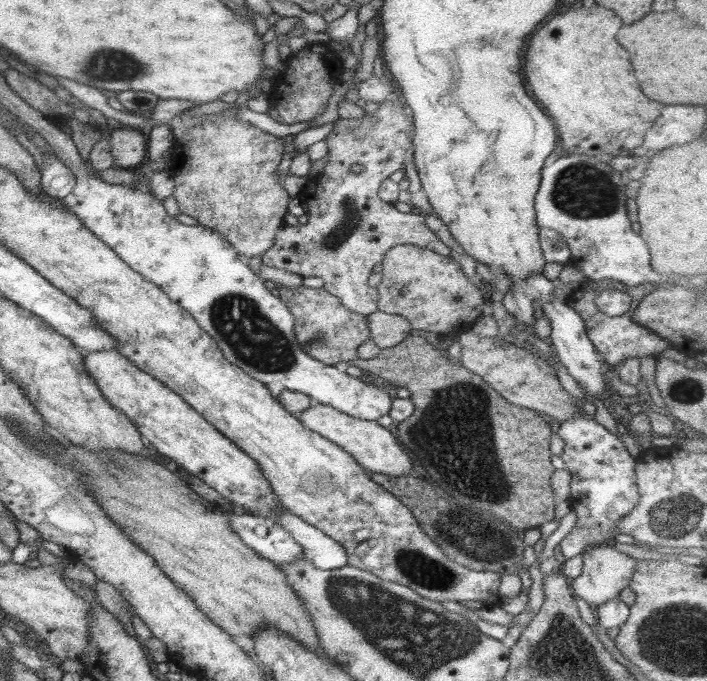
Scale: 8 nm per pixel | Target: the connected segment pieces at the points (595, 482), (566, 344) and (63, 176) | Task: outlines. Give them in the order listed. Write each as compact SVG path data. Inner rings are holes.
M583 413L560 423L557 436L565 446L560 458L570 472L566 508L575 514L574 527L558 543L565 559L581 555L594 545L611 544L620 518L627 516L639 502L636 485L636 459L629 455L624 444L615 435Z
M531 273L524 278L525 284L535 290L537 298L533 304L539 309L541 308L542 316L544 316L550 324L550 335L547 338L549 345L553 348L553 356L557 356L557 360L565 366L569 376L572 376L576 382L580 382L585 386L587 394L591 397L597 397L597 394L604 394L604 380L600 375L602 359L594 349L592 342L585 334L584 322L573 308L566 306L565 301L553 298L553 285L541 273Z
M37 147L42 154L42 166L40 172L41 191L46 196L63 199L73 191L75 179L73 173L63 165L56 156L50 157Z

